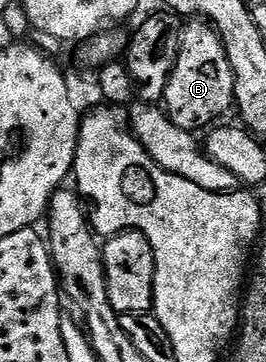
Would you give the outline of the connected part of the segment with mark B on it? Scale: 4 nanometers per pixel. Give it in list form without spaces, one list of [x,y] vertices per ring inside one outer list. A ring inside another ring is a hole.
[[[191,20],[182,27],[179,35],[179,55],[163,93],[165,113],[177,128],[188,132],[202,131],[219,118],[235,101],[235,77],[223,47],[223,41],[206,21]]]

